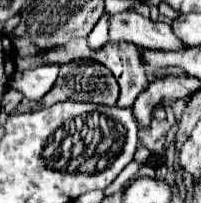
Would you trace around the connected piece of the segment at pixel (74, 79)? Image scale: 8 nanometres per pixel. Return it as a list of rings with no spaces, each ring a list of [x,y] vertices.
[[[75,59],[75,61],[65,63],[59,69],[59,77],[47,95],[43,95],[39,101],[23,99],[23,105],[33,107],[33,109],[39,107],[41,103],[53,105],[57,101],[83,101],[83,103],[91,101],[91,103],[99,103],[99,105],[115,105],[117,97],[119,97],[119,85],[117,85],[113,73],[105,65],[99,65],[97,61],[91,61],[91,59]]]

